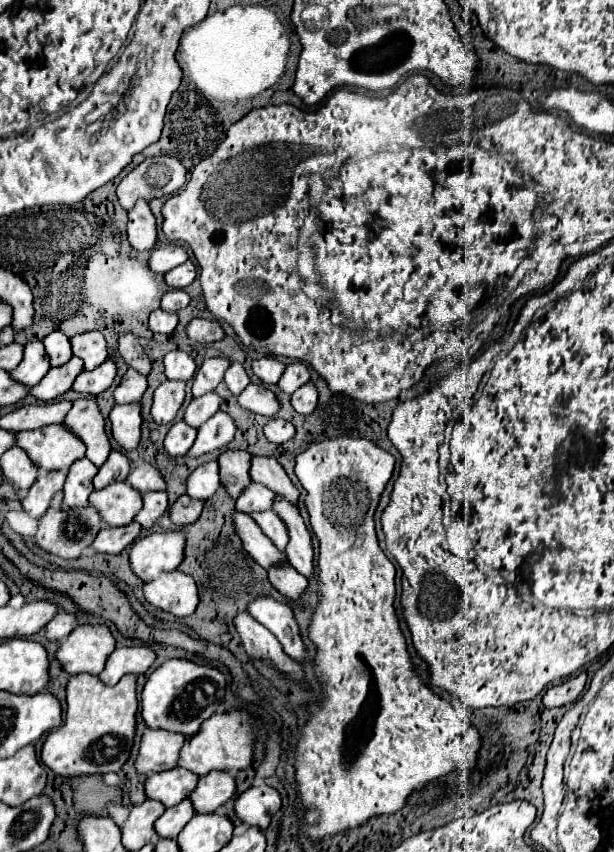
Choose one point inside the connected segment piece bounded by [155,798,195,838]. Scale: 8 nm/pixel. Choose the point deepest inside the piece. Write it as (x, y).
(175, 819)

